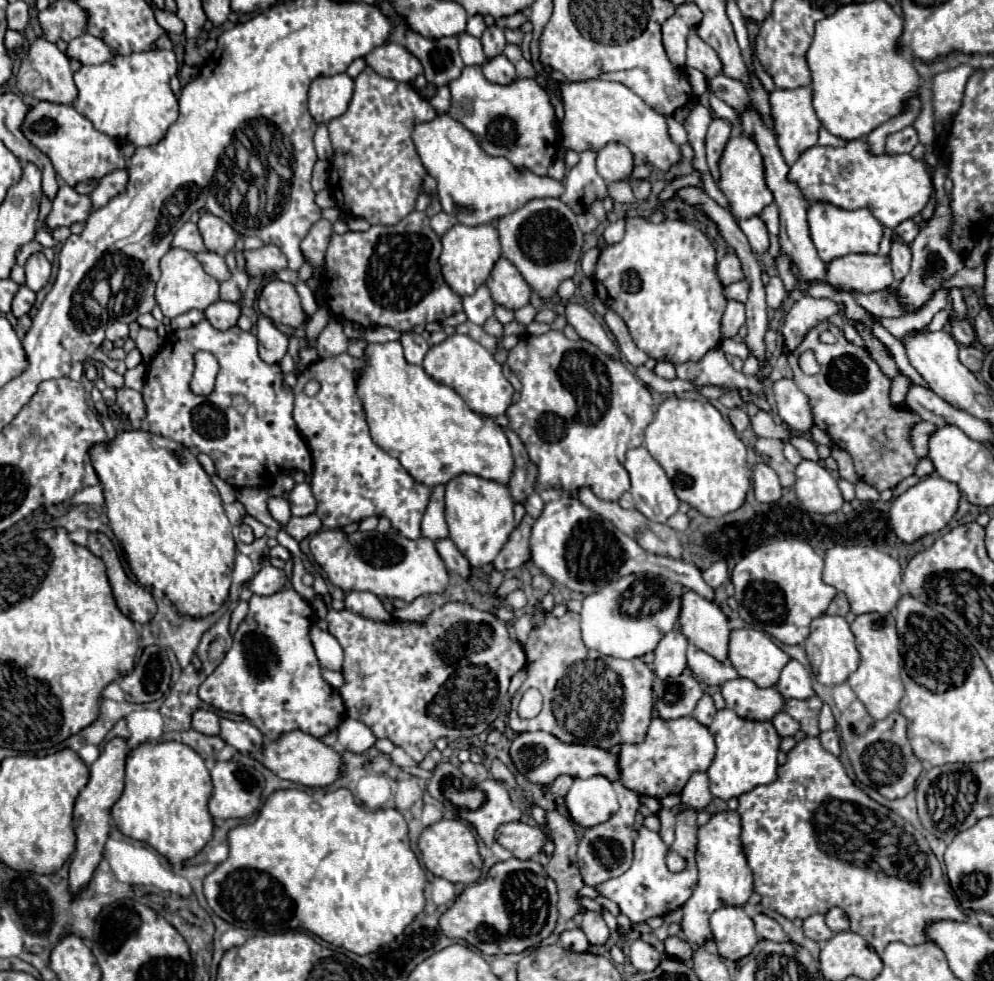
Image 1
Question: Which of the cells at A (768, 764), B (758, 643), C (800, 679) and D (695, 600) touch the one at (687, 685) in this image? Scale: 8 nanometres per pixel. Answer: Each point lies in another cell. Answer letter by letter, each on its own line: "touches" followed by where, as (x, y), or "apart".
A: apart
B: apart
C: apart
D: apart

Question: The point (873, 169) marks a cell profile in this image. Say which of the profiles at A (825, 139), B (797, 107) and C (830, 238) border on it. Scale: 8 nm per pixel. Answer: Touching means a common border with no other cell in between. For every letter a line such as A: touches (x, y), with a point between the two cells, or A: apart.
A: touches (832, 146)
B: touches (803, 153)
C: touches (852, 209)

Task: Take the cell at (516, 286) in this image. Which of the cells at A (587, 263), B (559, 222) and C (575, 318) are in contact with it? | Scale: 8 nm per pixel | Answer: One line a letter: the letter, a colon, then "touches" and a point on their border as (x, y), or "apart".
A: apart
B: touches (519, 271)
C: apart

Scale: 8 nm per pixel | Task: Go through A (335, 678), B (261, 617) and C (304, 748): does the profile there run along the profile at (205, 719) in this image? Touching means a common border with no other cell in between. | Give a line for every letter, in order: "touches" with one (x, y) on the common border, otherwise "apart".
A: apart
B: touches (212, 708)
C: apart

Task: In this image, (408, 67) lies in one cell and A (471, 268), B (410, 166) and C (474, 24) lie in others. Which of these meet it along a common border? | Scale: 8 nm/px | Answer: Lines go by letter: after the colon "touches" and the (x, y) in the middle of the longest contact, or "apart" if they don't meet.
A: apart
B: touches (387, 77)
C: apart

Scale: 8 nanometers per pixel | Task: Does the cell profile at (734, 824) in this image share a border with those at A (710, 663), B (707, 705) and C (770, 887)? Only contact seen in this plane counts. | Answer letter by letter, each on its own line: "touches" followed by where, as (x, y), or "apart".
A: apart
B: apart
C: touches (744, 851)

